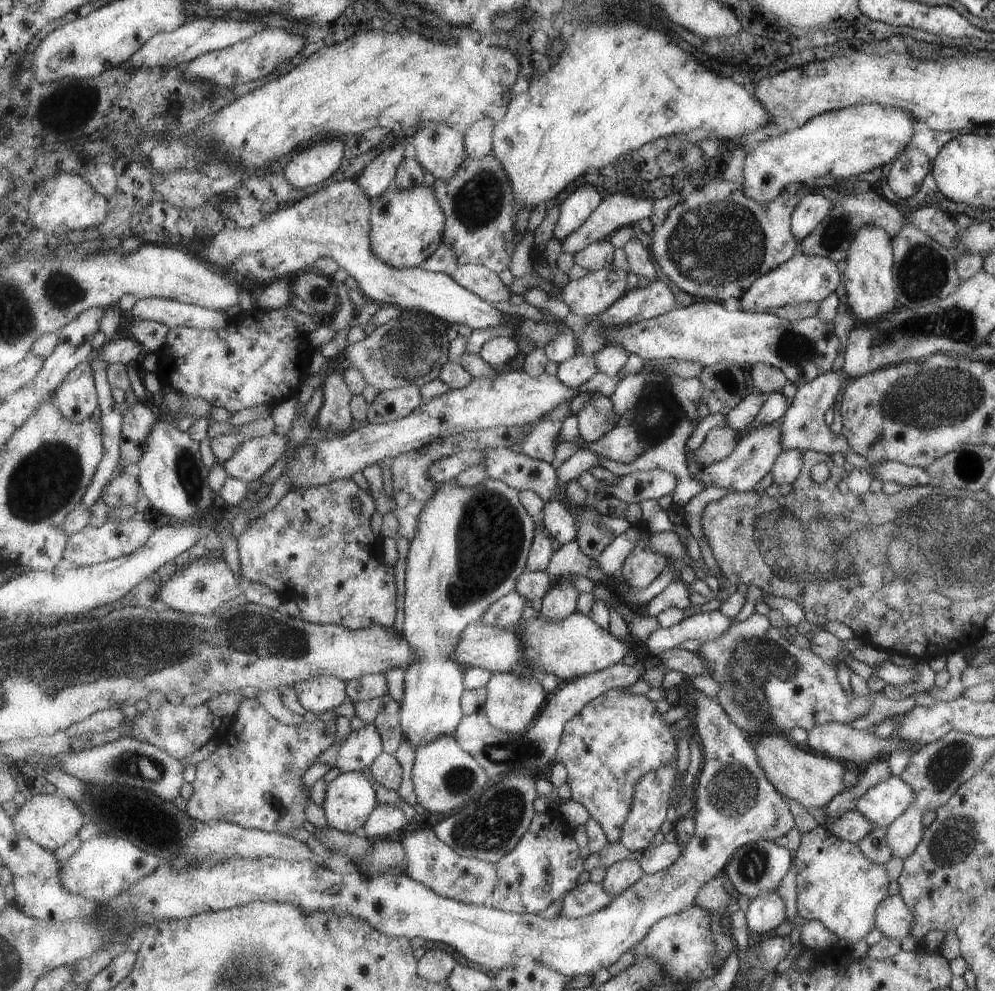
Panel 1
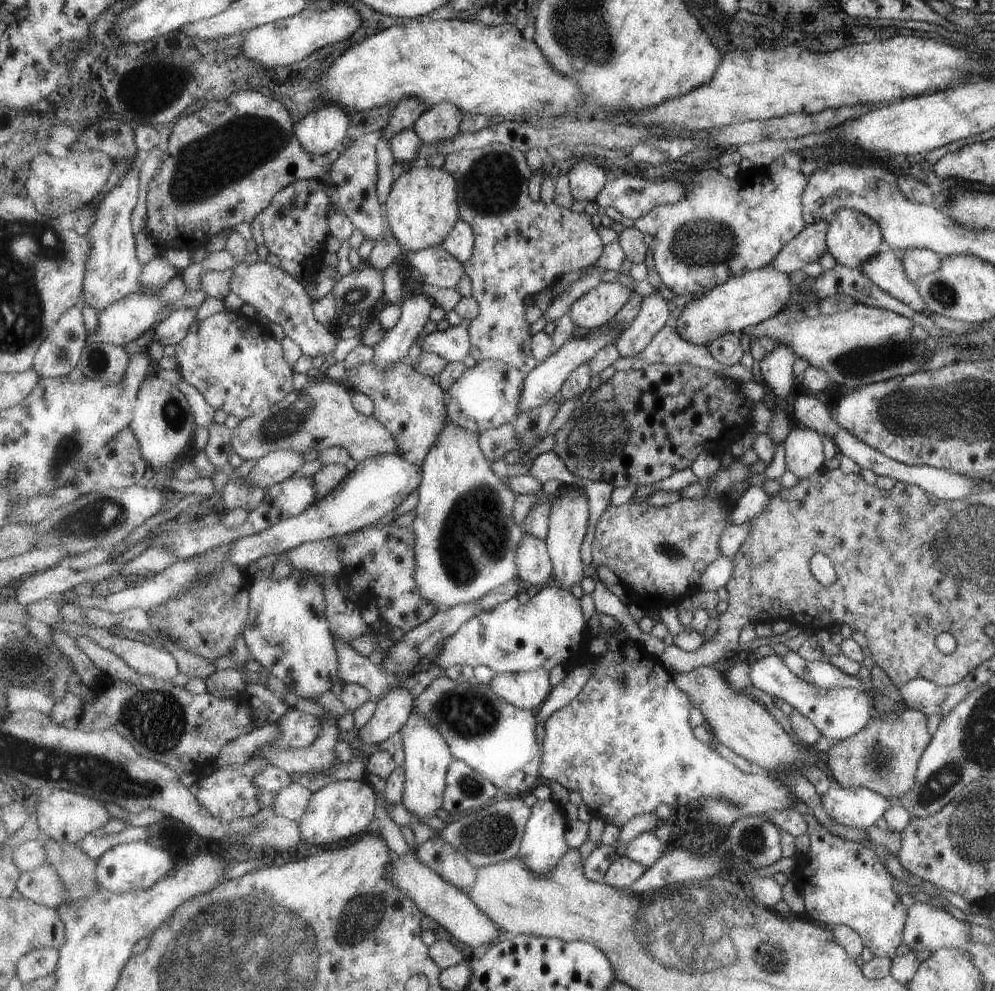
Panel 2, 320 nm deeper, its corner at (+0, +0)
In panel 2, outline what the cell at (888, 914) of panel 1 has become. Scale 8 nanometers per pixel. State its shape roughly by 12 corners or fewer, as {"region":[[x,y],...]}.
{"region":[[916,902],[902,938],[916,952],[965,951],[972,926],[944,909]]}

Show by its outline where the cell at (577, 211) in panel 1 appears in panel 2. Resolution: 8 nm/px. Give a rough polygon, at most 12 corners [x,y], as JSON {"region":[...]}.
{"region":[[590,159],[567,172],[575,200],[595,201],[607,170]]}

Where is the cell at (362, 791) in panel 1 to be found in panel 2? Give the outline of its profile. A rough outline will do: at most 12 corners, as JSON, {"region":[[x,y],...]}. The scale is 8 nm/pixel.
{"region":[[366,780],[313,793],[299,821],[319,848],[361,834],[375,818]]}

